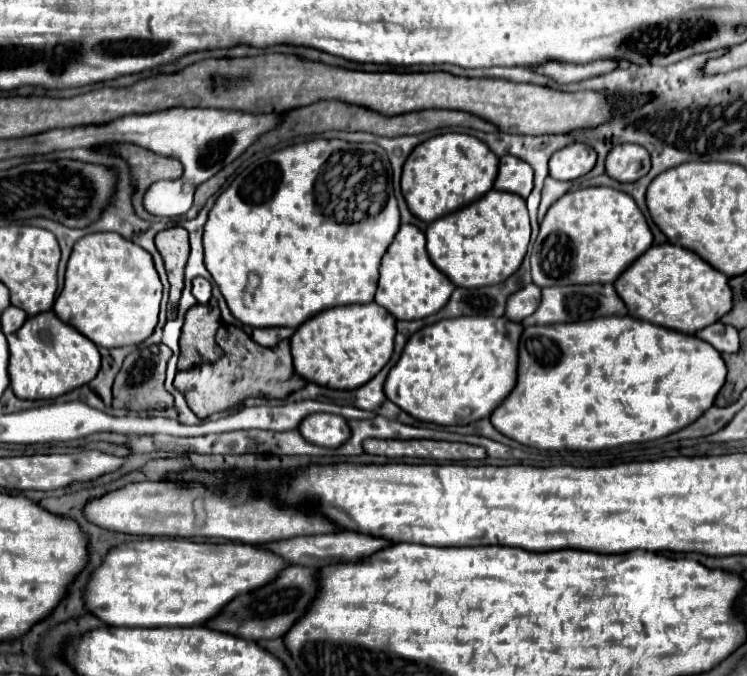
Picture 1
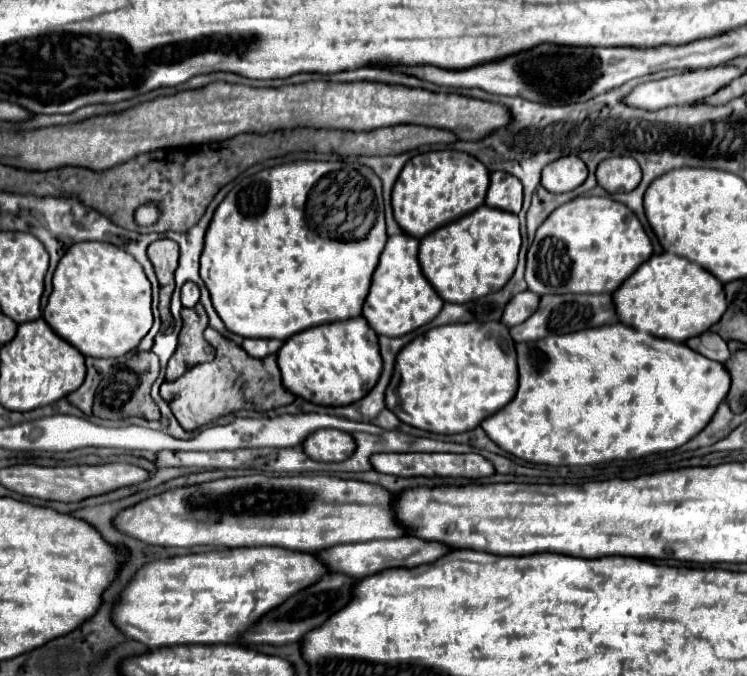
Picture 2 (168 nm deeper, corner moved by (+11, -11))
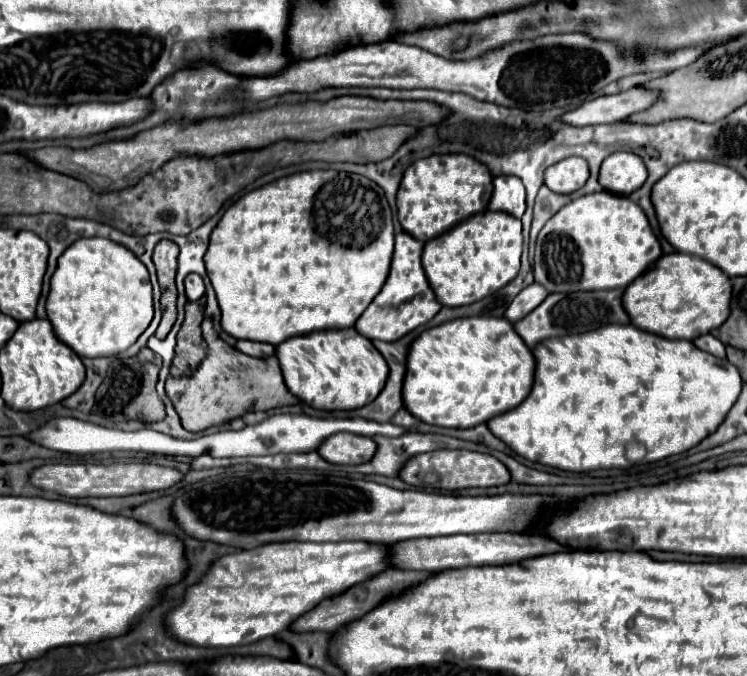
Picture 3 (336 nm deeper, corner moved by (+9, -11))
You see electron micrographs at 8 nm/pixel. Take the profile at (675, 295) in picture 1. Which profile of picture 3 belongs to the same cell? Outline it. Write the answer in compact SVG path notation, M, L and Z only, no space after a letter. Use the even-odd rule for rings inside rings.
M675 248L672 253L661 256L655 264L651 264L647 272L643 272L643 276L635 278L623 294L623 308L629 314L633 326L665 338L683 338L683 340L695 340L695 336L703 336L719 328L729 316L729 302L731 302L729 276L719 268L715 268L713 264L699 260L697 256L677 252Z

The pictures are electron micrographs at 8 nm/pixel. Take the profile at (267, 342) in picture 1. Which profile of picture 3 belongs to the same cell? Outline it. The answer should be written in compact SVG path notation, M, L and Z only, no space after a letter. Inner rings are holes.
M239 340L239 342L235 344L235 348L237 348L237 350L241 350L241 352L245 352L245 354L249 354L249 356L259 356L259 358L275 354L275 346L273 346L273 344L267 344L267 342Z

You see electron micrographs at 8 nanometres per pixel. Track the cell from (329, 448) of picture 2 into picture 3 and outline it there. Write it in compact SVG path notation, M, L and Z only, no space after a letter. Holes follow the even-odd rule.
M339 432L323 440L317 452L331 464L363 464L375 454L375 442L367 436Z

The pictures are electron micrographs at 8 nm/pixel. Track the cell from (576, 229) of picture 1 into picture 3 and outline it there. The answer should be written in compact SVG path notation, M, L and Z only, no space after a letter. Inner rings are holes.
M603 190L569 202L543 226L535 244L533 274L547 292L625 288L659 256L661 246L645 212L633 200Z

